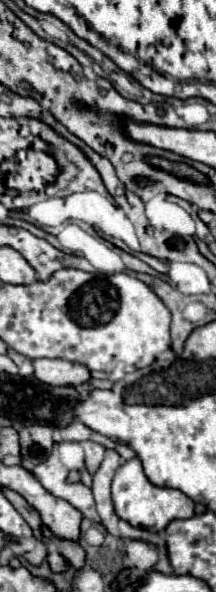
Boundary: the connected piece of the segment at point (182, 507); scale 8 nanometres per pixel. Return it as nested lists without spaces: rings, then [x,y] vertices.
[[[133,458],[133,460],[127,460],[125,464],[119,466],[119,470],[115,472],[115,478],[113,478],[113,486],[111,486],[111,492],[113,492],[113,506],[115,506],[115,512],[121,520],[129,522],[131,526],[135,528],[147,528],[147,530],[155,530],[155,532],[161,532],[167,528],[167,524],[171,520],[177,520],[177,518],[191,518],[195,512],[193,512],[193,500],[189,496],[185,496],[181,490],[171,490],[171,488],[159,488],[159,486],[153,486],[145,472],[143,472],[143,466],[141,466],[141,460],[139,458]]]

